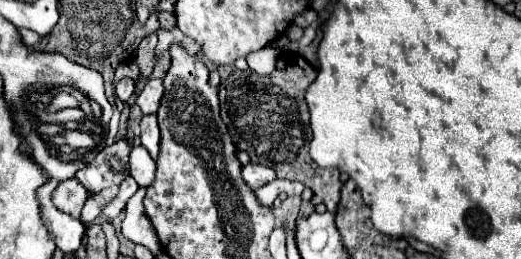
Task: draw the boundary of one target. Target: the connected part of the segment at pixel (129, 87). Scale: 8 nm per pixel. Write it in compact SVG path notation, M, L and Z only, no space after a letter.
M124 77L124 79L116 85L116 95L126 103L126 101L128 101L128 97L134 93L134 87L136 87L136 85L134 85L134 81L132 81L130 77Z

